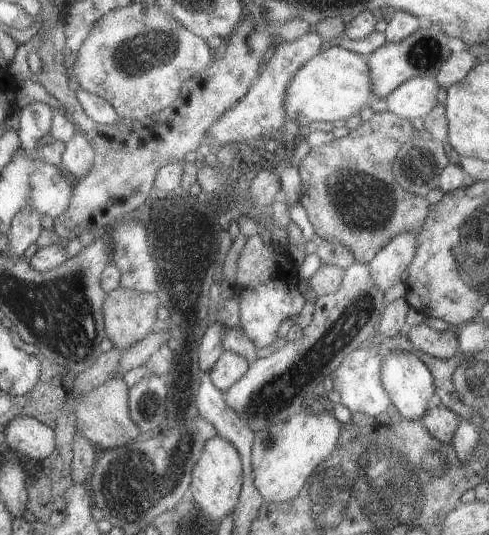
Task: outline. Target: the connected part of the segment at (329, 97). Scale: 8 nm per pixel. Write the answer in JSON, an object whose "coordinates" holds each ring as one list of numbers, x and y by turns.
{"coordinates":[[337,43,325,45,313,57,303,61,297,71,293,71,291,79,287,79,283,97,281,97,281,111,285,123,293,123,299,131,305,131,313,121,329,121,353,117,361,105,365,105,369,97,369,79,365,73,365,59,355,55]]}

